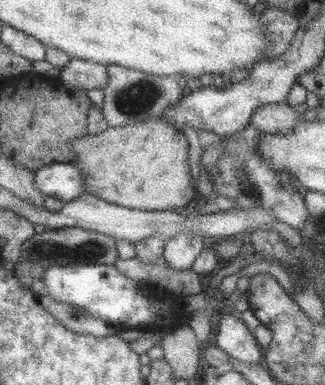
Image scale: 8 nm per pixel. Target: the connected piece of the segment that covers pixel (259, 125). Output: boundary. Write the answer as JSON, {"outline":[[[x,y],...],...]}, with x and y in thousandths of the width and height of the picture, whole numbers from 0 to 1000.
{"outline":[[[840,268],[791,278],[769,301],[769,322],[809,345],[871,348],[917,322],[920,296],[883,268]]]}

